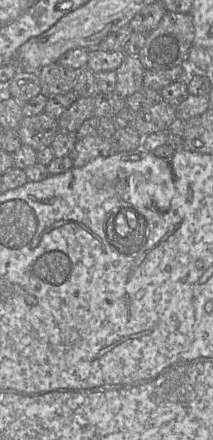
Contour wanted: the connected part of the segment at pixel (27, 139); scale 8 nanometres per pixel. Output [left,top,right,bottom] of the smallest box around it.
[17,112,58,151]

